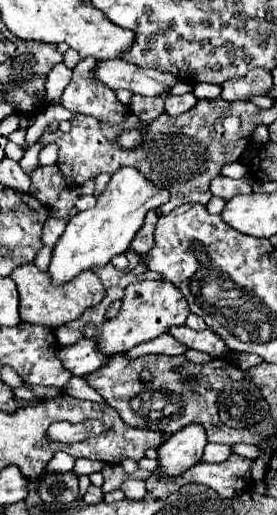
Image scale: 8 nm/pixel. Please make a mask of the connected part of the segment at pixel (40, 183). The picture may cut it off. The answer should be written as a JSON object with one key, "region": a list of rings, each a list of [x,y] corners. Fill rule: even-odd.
{"region":[[[48,165],[48,167],[36,167],[36,171],[32,171],[30,175],[32,185],[30,185],[30,195],[36,197],[42,205],[52,207],[58,201],[60,191],[64,189],[64,175],[60,173],[60,169],[56,165]]]}

